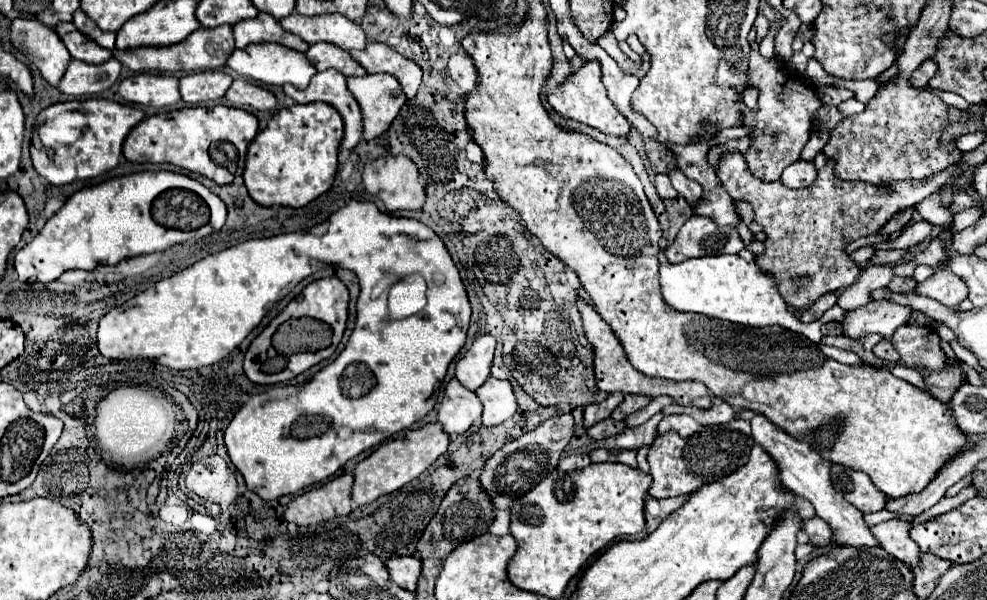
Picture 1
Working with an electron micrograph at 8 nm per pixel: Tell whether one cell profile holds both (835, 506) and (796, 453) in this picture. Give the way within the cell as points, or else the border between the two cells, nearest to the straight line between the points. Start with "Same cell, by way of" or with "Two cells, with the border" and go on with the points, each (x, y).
Same cell, by way of (810, 481)

